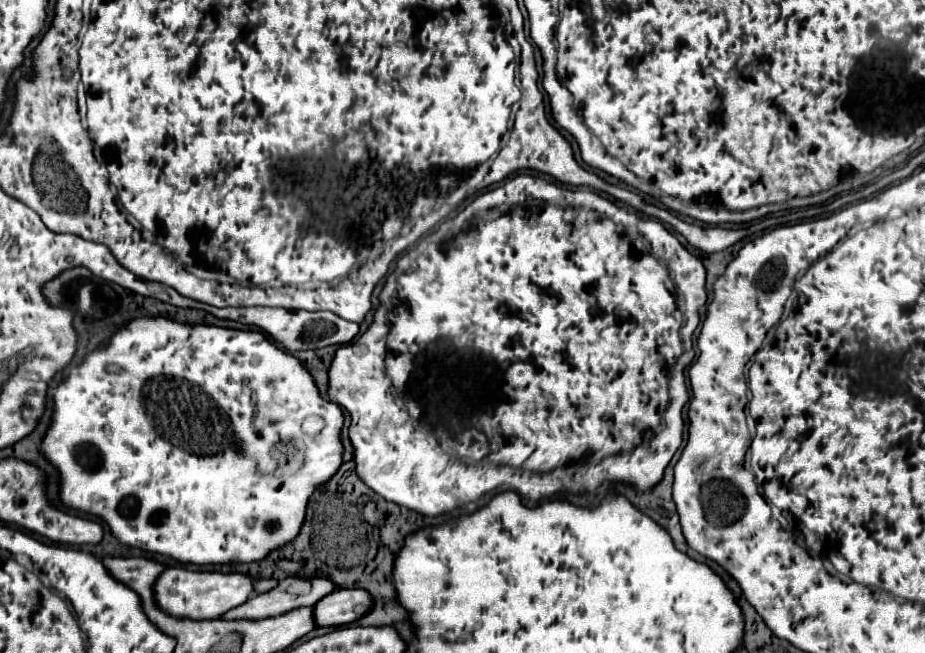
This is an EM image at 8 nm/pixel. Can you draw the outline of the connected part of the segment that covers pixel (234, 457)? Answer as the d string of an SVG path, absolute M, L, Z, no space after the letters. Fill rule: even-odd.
M134 319L126 323L102 351L90 353L60 387L54 389L54 417L42 441L42 453L56 463L60 471L60 497L64 505L94 513L108 523L114 537L124 545L162 553L182 563L250 563L264 559L272 549L292 541L304 521L304 509L312 491L326 483L342 463L340 429L344 425L342 409L320 397L318 387L300 361L270 343L258 331L236 331L212 325L182 325L170 319Z

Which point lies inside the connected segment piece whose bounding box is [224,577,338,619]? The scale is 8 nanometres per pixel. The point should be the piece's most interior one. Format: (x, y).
(293, 592)

